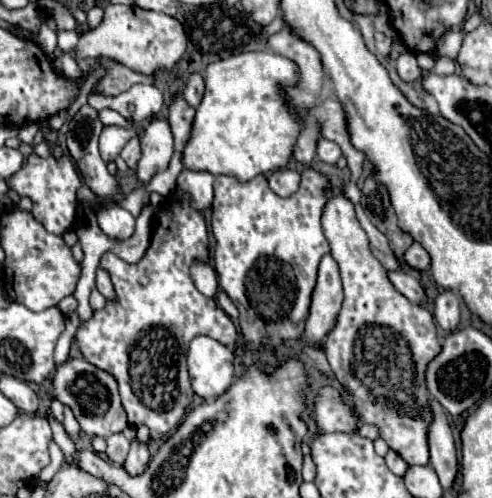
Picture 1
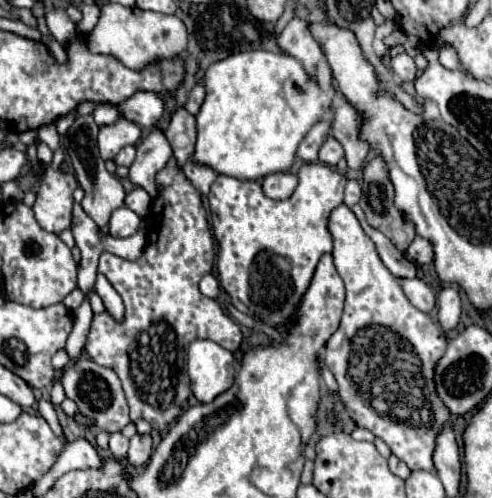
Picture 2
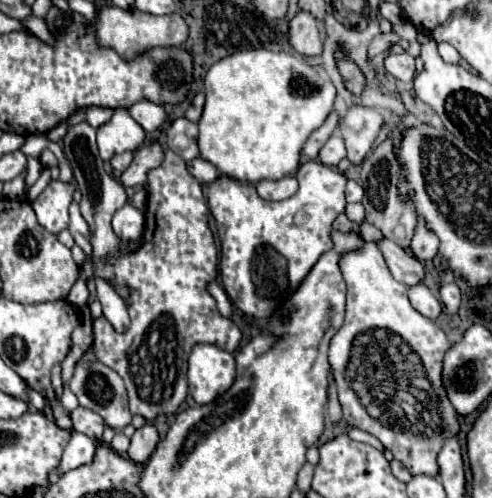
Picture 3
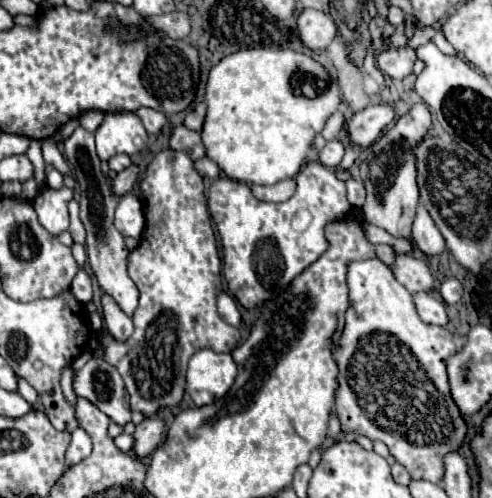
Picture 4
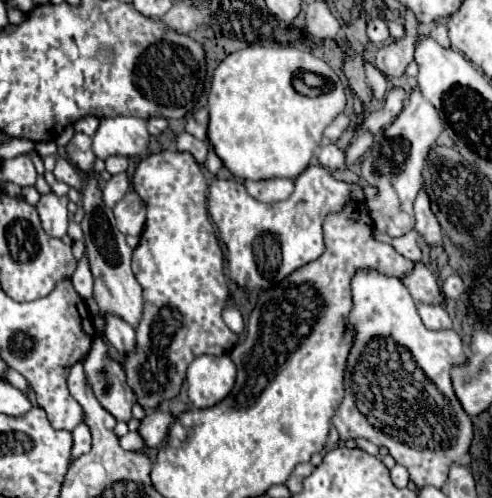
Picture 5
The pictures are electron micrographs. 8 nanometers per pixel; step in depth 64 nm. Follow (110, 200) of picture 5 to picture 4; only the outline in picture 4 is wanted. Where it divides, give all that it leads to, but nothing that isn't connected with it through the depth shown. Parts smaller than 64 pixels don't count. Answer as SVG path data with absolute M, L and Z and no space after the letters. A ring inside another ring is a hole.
M128 166L126 170L118 172L116 178L110 182L110 190L112 190L112 194L114 194L114 196L124 196L124 194L128 194L128 192L132 190L132 186L136 184L138 174L140 174L138 166Z

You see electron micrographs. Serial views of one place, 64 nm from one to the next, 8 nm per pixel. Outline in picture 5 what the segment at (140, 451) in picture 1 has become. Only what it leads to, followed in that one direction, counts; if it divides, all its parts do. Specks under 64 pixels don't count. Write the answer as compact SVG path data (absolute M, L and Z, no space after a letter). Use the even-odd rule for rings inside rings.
M156 408L154 412L150 412L142 424L140 424L140 436L146 440L148 448L156 448L168 434L168 426L172 422L172 414L170 412L162 412L160 408Z

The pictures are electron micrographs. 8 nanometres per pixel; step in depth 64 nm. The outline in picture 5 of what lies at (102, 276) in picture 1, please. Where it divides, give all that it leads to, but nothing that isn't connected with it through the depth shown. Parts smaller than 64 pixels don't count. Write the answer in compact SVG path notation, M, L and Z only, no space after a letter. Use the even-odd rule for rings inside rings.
M108 316L108 324L106 324L104 334L106 334L108 344L114 346L116 352L120 352L120 354L134 350L134 346L136 346L134 328L116 316Z

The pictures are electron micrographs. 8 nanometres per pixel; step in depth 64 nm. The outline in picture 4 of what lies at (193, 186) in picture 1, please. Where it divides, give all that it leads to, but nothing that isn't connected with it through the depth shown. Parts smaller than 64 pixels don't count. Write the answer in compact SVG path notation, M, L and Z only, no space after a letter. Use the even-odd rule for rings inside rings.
M202 158L202 160L196 160L196 170L202 174L202 176L208 176L208 178L218 178L220 174L220 168L214 160L210 158Z

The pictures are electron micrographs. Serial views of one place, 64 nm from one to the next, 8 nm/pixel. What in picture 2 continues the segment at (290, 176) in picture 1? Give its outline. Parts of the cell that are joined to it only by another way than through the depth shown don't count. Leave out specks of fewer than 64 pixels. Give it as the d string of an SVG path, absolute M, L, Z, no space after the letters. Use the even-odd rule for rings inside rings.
M278 172L278 174L270 174L262 180L262 192L274 200L286 200L296 190L296 184L298 184L296 174Z

